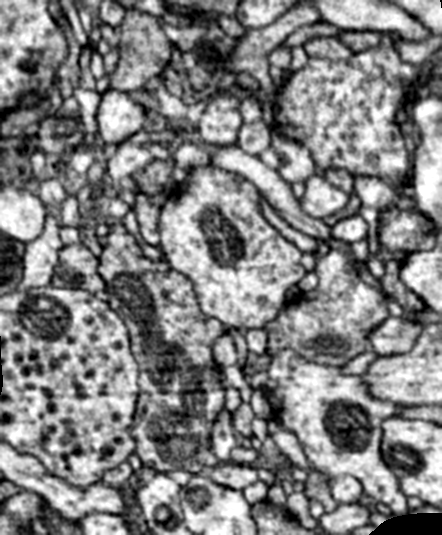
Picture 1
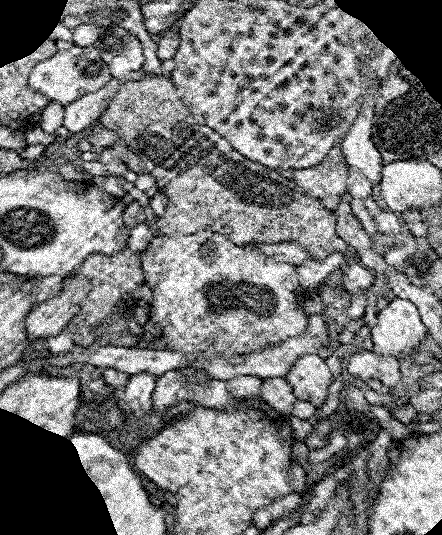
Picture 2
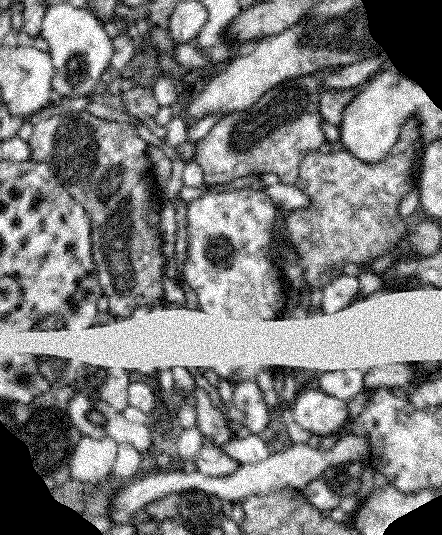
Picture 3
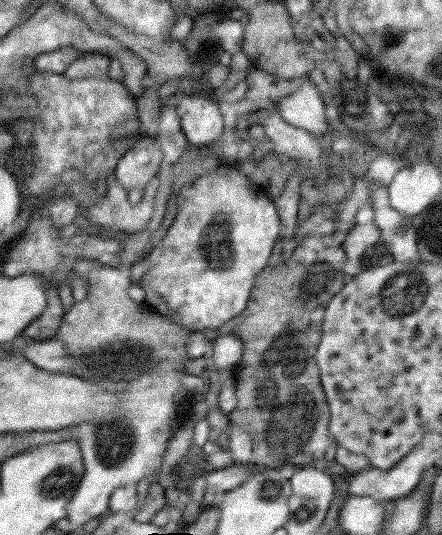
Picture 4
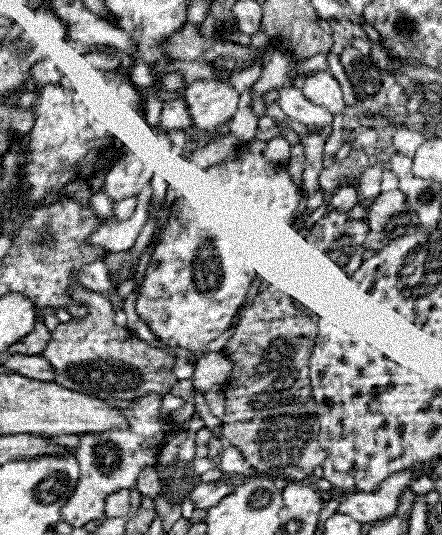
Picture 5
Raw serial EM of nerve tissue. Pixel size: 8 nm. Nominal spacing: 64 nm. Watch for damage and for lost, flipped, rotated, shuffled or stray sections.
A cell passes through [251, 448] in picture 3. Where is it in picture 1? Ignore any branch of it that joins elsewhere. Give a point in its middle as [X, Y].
[131, 155]

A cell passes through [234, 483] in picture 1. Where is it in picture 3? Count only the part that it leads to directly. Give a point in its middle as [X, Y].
[123, 48]

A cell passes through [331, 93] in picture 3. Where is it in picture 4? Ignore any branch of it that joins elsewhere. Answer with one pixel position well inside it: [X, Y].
[47, 324]

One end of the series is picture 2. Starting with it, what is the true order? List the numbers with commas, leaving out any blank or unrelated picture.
2, 1, 4, 5, 3

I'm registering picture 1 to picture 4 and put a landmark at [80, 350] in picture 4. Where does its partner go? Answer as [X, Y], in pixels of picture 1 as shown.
[370, 331]

